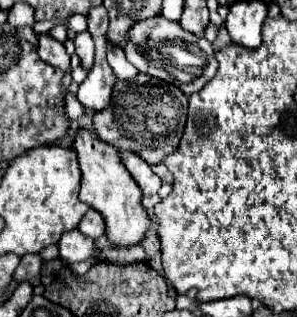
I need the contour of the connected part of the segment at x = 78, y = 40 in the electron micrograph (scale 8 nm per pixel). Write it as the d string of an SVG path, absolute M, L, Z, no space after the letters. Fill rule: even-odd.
M83 31L83 33L79 33L75 37L75 53L81 59L81 67L85 71L89 71L91 63L93 63L93 39L91 39L91 35L87 31Z

